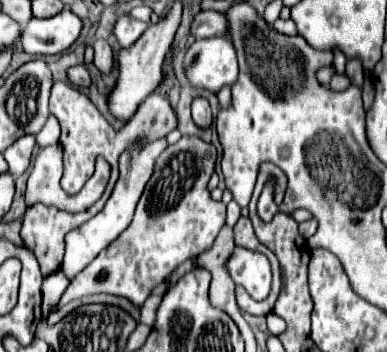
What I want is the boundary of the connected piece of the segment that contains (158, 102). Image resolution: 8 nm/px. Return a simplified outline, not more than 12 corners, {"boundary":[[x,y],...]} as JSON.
{"boundary":[[53,81],[49,113],[61,125],[61,187],[77,195],[97,157],[161,139],[177,125],[167,97],[151,93],[121,131],[67,81]]}

